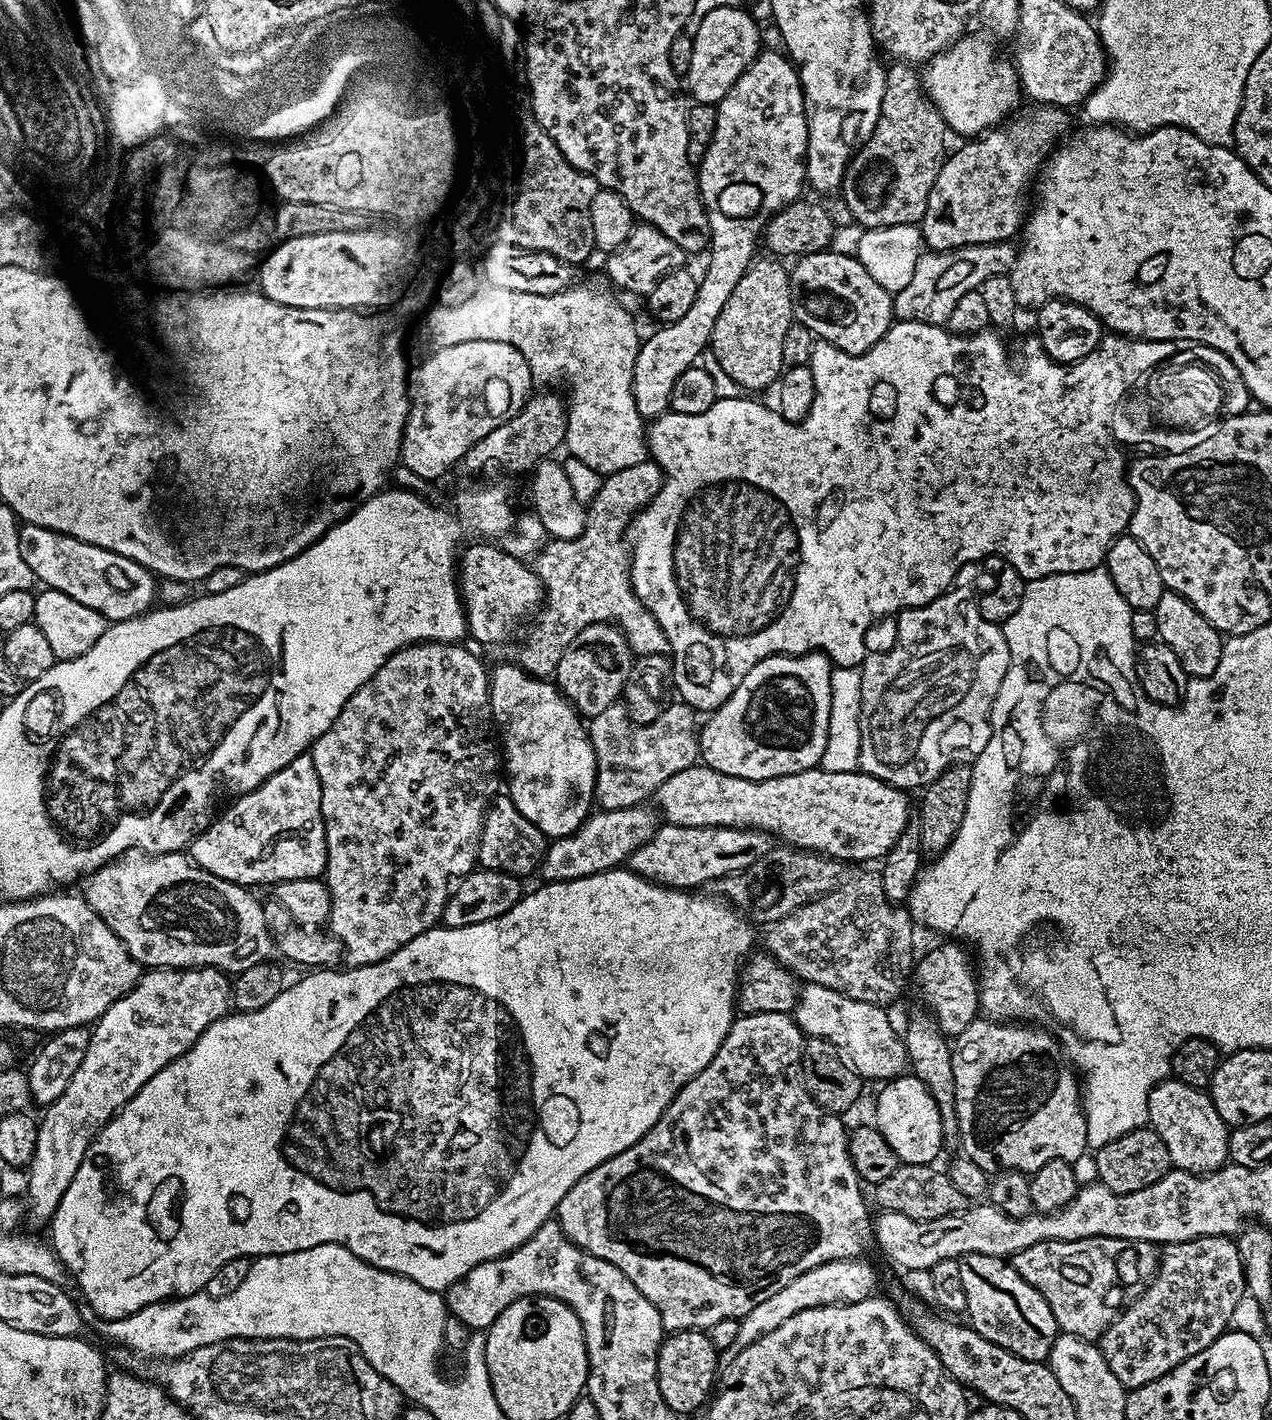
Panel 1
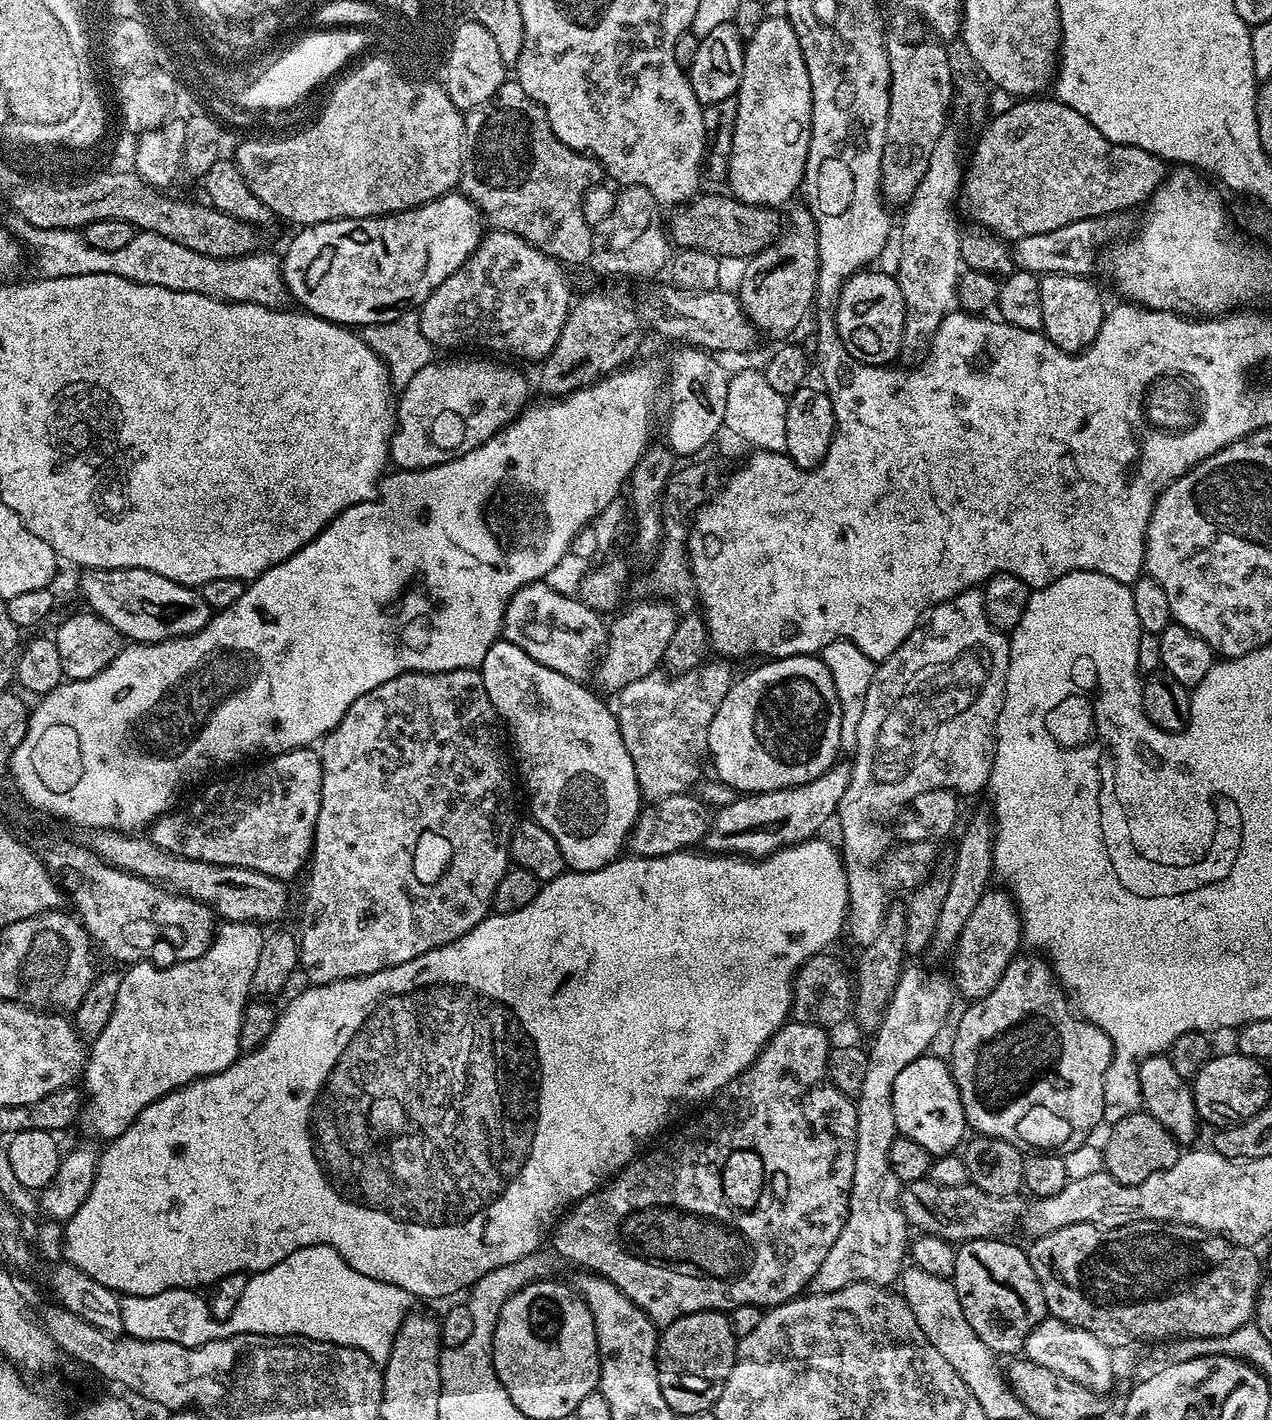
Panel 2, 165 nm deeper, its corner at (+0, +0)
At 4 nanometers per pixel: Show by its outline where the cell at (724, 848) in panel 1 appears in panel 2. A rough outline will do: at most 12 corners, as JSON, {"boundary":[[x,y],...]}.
{"boundary":[[851,763],[744,794],[711,817],[709,853],[759,858],[837,815]]}

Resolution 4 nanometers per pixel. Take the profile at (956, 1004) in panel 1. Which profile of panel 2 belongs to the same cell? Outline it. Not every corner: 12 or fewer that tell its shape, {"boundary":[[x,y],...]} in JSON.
{"boundary":[[985,891],[950,956],[955,991],[981,1000],[1022,948],[1016,901]]}

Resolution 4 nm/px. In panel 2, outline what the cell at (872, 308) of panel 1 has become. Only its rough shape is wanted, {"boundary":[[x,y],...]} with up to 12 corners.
{"boundary":[[861,270],[840,287],[834,319],[860,364],[900,355],[895,275]]}

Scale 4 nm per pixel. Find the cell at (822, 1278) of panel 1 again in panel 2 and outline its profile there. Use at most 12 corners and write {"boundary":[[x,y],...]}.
{"boundary":[[905,967],[867,1045],[848,1220],[810,1285],[892,1286],[910,1225],[890,1166],[898,1074],[954,988]]}

